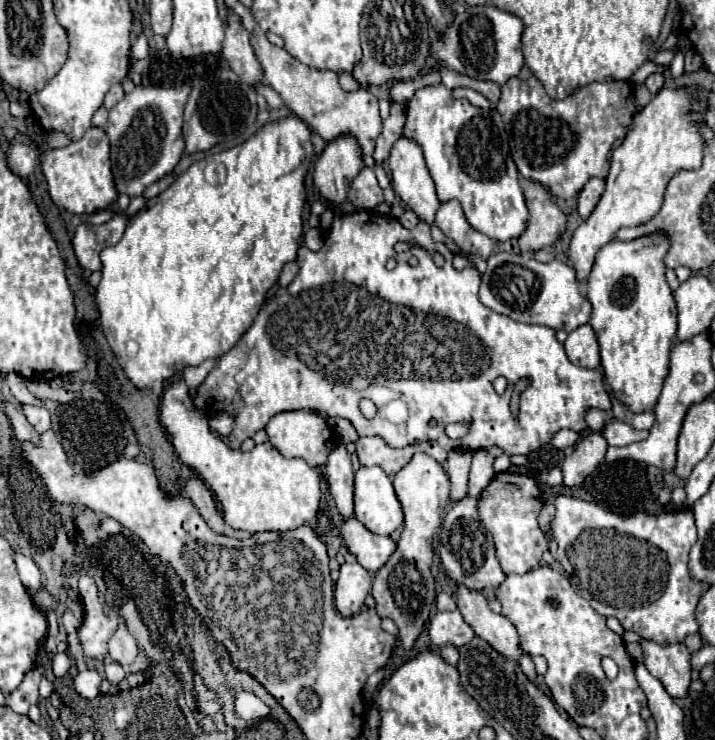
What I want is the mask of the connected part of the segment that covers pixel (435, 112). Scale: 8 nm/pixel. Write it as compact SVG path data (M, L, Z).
M443 83L415 91L407 107L409 117L403 137L421 145L439 201L457 199L463 205L471 227L495 241L519 237L525 231L529 213L519 185L519 171L507 145L507 135L493 123L491 111L473 107L467 99L455 99L451 89Z

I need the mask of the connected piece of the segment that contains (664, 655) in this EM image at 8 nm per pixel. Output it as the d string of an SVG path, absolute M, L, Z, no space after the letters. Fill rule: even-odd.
M651 639L641 641L643 665L655 675L671 697L685 697L691 683L691 653L683 643L659 645Z

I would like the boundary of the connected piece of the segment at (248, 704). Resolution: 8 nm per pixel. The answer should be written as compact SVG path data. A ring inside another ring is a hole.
M239 691L233 695L233 707L237 717L245 721L259 721L269 715L269 707L251 691Z

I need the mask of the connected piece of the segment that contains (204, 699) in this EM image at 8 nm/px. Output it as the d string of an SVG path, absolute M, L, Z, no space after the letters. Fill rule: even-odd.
M197 673L193 675L193 697L195 697L195 701L197 701L197 707L199 707L203 713L207 713L207 715L213 717L213 719L221 717L221 703L217 703L215 693L205 685L203 677L197 675Z

